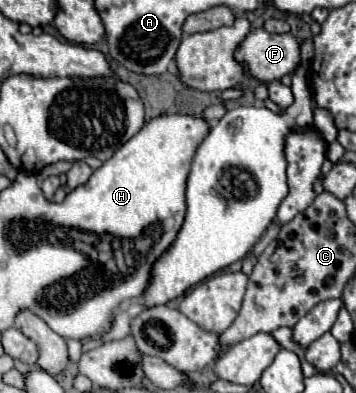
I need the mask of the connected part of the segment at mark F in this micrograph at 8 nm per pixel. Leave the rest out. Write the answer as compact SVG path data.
M265 28L251 30L239 46L235 58L247 66L247 74L273 82L285 74L293 74L299 66L299 40L287 34L269 34Z

